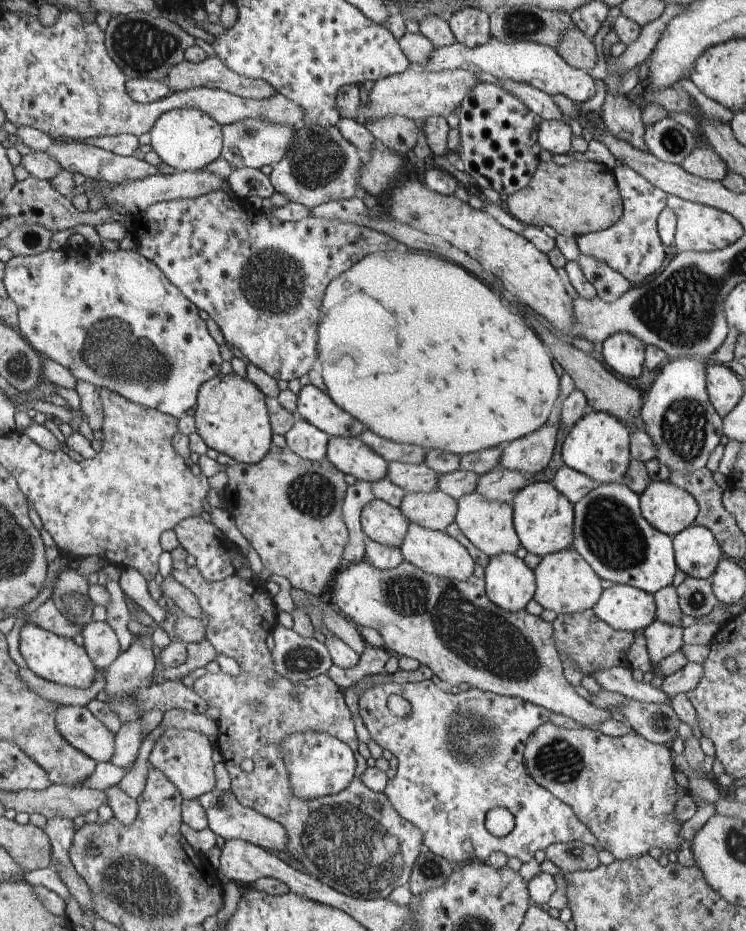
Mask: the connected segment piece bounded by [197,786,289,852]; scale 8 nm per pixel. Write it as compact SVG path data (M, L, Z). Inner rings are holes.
M215 786L210 792L200 795L197 799L206 811L207 823L210 830L215 834L219 834L225 840L242 839L268 850L278 850L278 852L288 851L289 835L286 832L285 825L264 816L257 809L251 809L243 805L234 796L231 789L223 791Z

